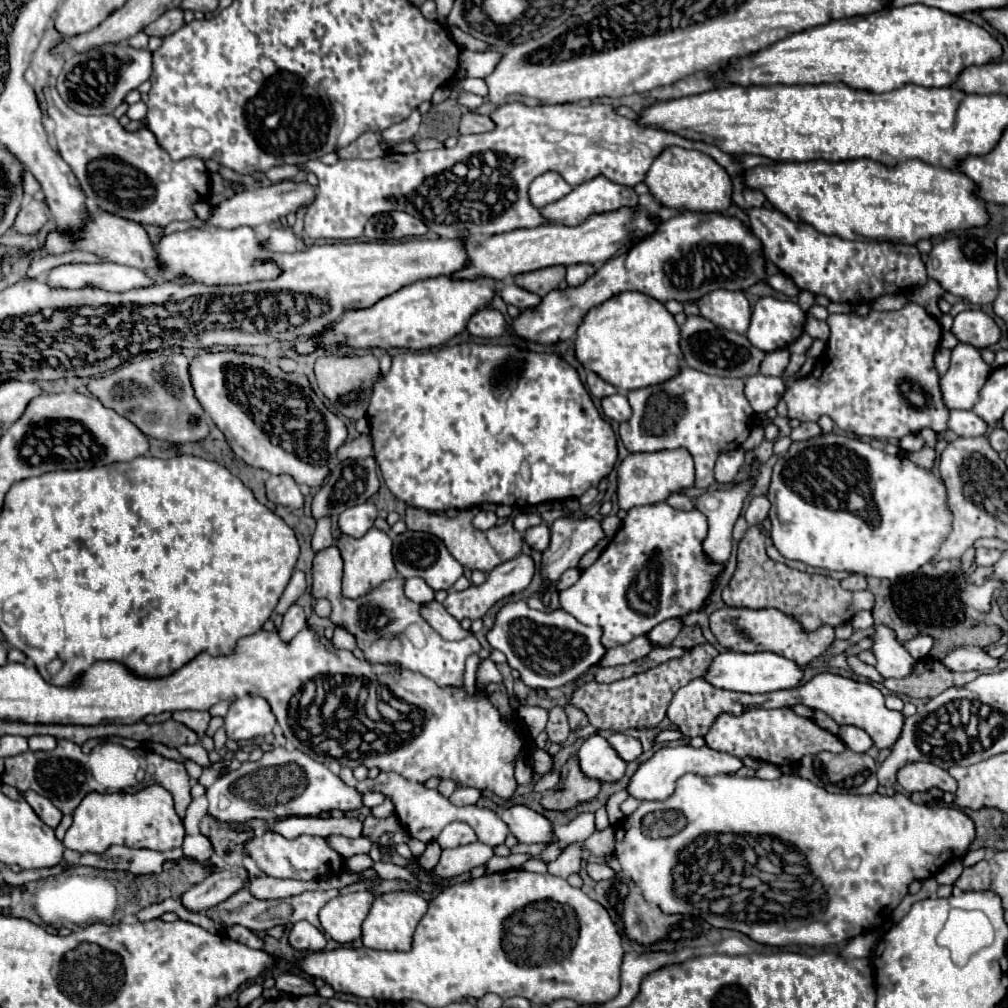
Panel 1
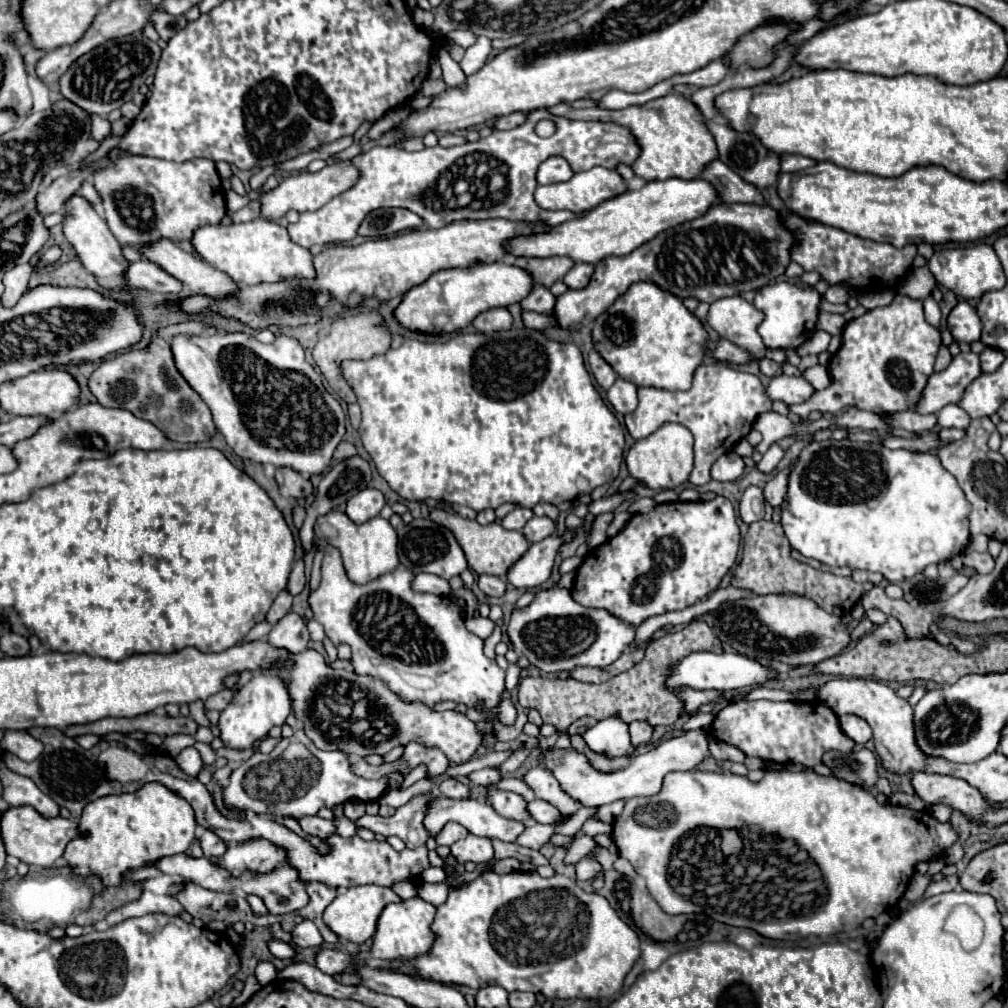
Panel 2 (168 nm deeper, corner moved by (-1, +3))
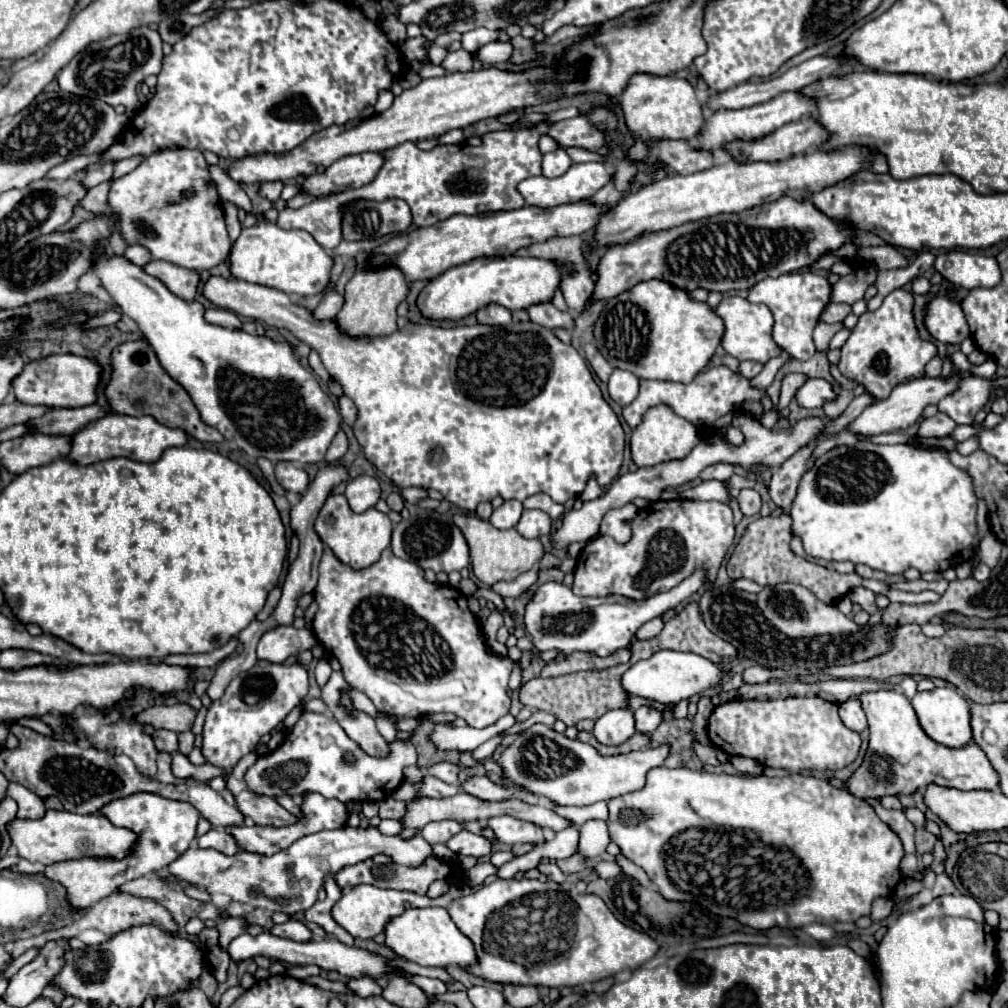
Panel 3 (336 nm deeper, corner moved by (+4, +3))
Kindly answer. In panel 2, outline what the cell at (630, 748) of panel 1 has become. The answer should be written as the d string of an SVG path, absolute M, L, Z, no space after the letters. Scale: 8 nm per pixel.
M632 722L630 724L630 742L634 748L642 746L642 744L650 744L652 738L652 726L646 722Z

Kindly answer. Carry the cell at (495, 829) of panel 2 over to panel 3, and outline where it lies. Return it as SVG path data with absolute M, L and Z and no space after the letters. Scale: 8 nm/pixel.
M495 816L495 818L489 818L485 822L497 836L499 842L503 844L543 844L545 842L545 836L543 836L543 830L537 826L537 824L531 824L531 822L523 822L523 820L517 820L513 816Z

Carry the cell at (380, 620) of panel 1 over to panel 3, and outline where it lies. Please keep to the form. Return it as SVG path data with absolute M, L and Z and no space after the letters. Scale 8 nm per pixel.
M325 546L319 564L319 584L315 588L315 600L319 604L313 618L313 634L343 666L343 676L351 688L365 692L375 708L389 716L425 716L429 712L451 712L463 718L471 728L493 726L501 716L509 712L507 682L515 668L515 662L505 656L499 658L487 652L487 642L477 624L477 616L467 608L467 598L457 588L427 582L423 568L417 564L393 556L391 548L385 548L381 560L369 568L349 568L341 564L333 550Z

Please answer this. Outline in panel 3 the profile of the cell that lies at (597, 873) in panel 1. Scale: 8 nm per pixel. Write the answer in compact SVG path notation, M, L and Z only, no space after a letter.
M617 856L617 862L621 864L621 868L623 868L623 872L627 874L627 876L631 876L631 878L635 878L635 880L639 880L639 884L643 884L643 886L651 886L651 880L649 880L649 876L645 874L645 870L641 868L641 866L637 866L637 864L633 864L631 860L627 860L625 856Z

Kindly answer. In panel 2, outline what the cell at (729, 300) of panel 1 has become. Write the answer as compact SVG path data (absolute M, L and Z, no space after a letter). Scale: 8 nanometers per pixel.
M742 296L722 298L710 304L708 324L730 342L750 350L754 356L764 356L766 346L758 336L756 328L762 322L762 312L754 304L746 302Z

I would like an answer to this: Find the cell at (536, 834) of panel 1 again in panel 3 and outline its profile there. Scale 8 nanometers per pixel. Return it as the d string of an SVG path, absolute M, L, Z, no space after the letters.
M471 776L461 784L461 790L467 794L473 794L481 800L489 800L489 802L501 802L511 798L515 786L507 786L507 784L495 784L491 782L487 776Z

